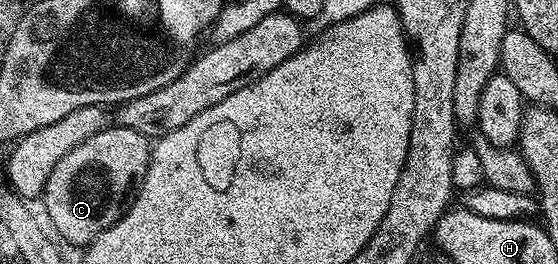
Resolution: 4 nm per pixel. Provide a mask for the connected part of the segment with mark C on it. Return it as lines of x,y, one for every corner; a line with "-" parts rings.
118,124
98,131
98,135
90,135
90,139
78,143
74,151
66,151
66,155
58,159
54,171
50,171
50,179
46,179
46,187
42,194
44,209
48,212
48,221
56,228
55,236
61,242
64,240
72,245
86,247
98,234
110,228
123,215
129,204
130,194
139,186
140,180
144,177
149,152
149,138

